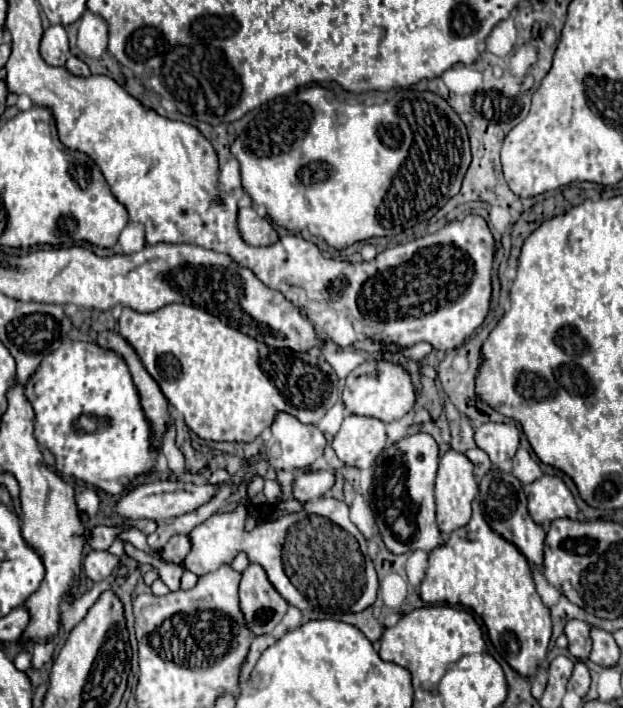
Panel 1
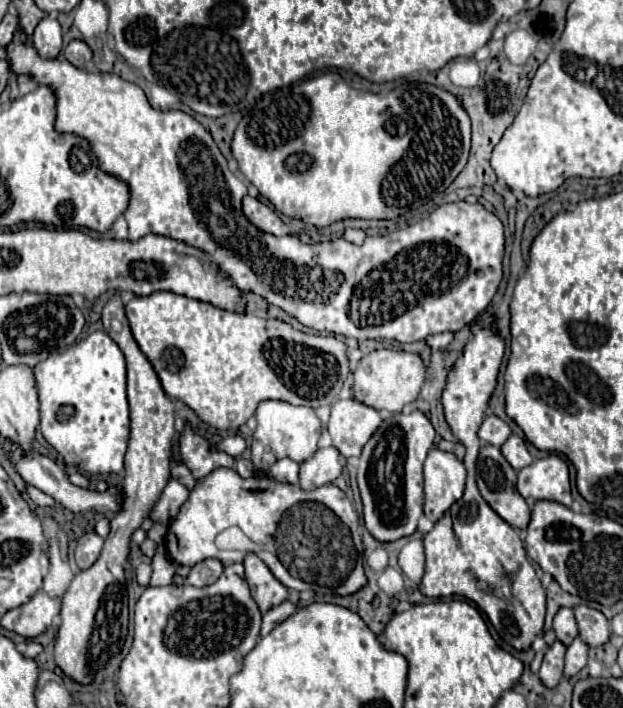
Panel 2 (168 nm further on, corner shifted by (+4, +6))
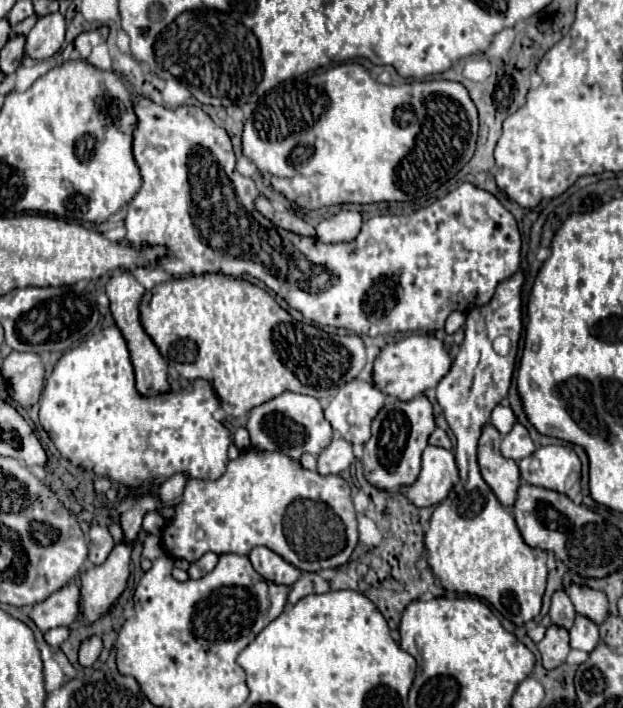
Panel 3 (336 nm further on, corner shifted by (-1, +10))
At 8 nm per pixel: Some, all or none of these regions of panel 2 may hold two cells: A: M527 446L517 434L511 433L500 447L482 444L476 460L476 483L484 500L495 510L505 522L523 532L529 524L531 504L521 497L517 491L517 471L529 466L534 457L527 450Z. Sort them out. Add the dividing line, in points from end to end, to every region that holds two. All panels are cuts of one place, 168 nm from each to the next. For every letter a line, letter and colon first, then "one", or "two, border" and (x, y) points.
A: two, border (500, 447), (500, 453), (516, 471)

